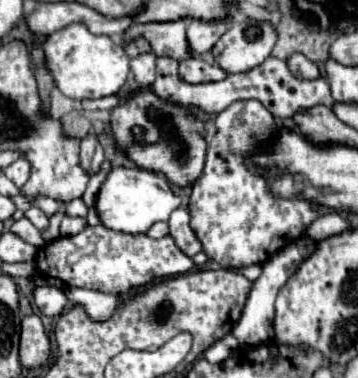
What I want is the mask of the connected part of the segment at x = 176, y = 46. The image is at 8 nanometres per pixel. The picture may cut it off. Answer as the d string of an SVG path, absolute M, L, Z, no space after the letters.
M188 20L132 24L126 32L122 32L122 44L128 44L136 38L145 38L157 57L168 56L181 61L190 58L186 42L186 24Z

